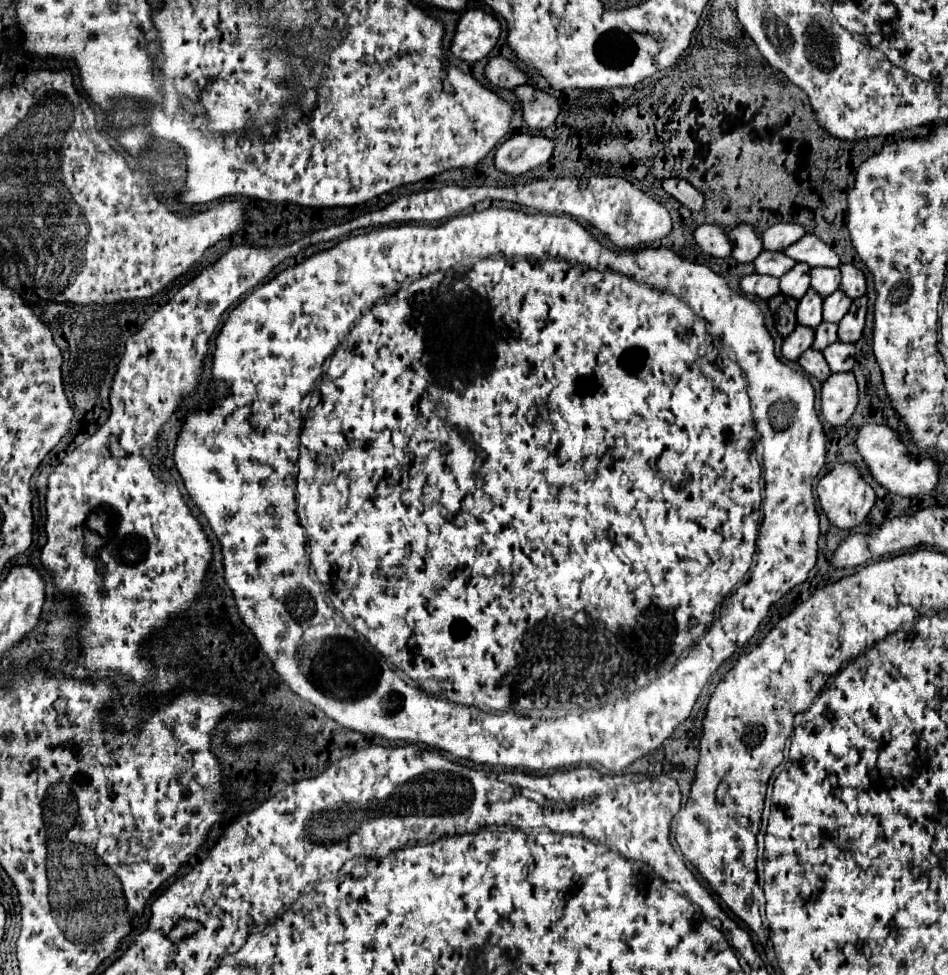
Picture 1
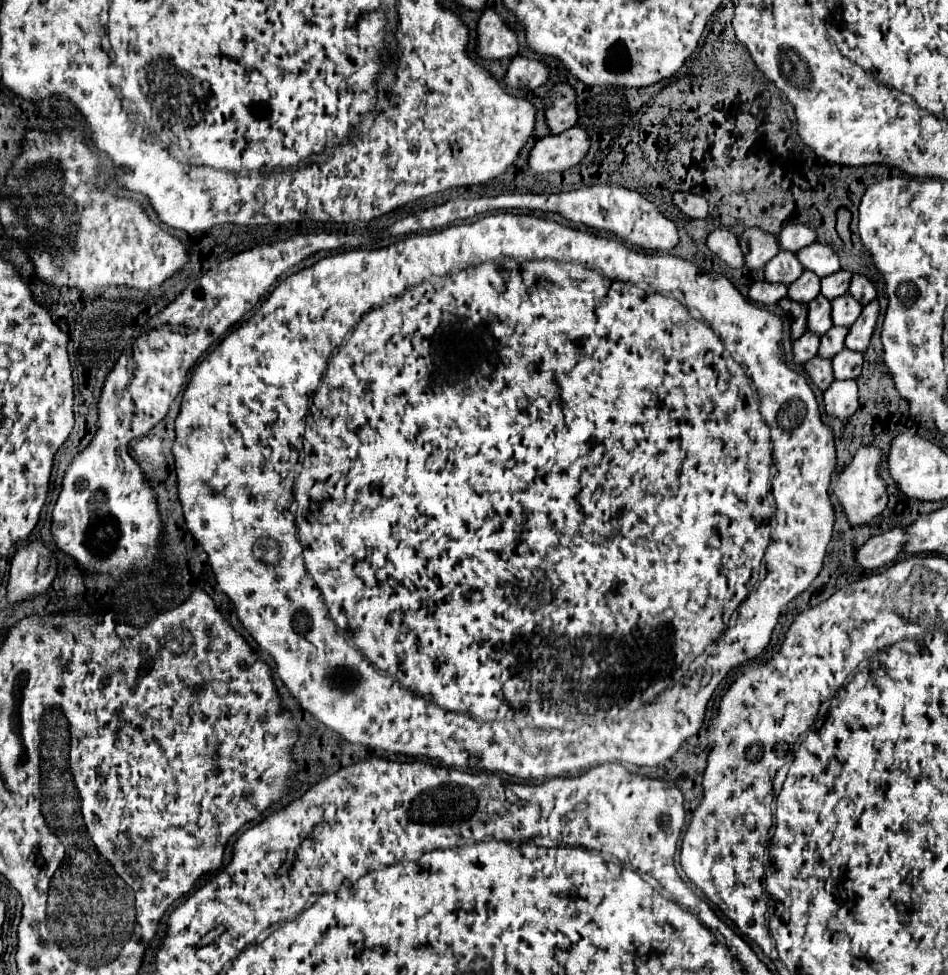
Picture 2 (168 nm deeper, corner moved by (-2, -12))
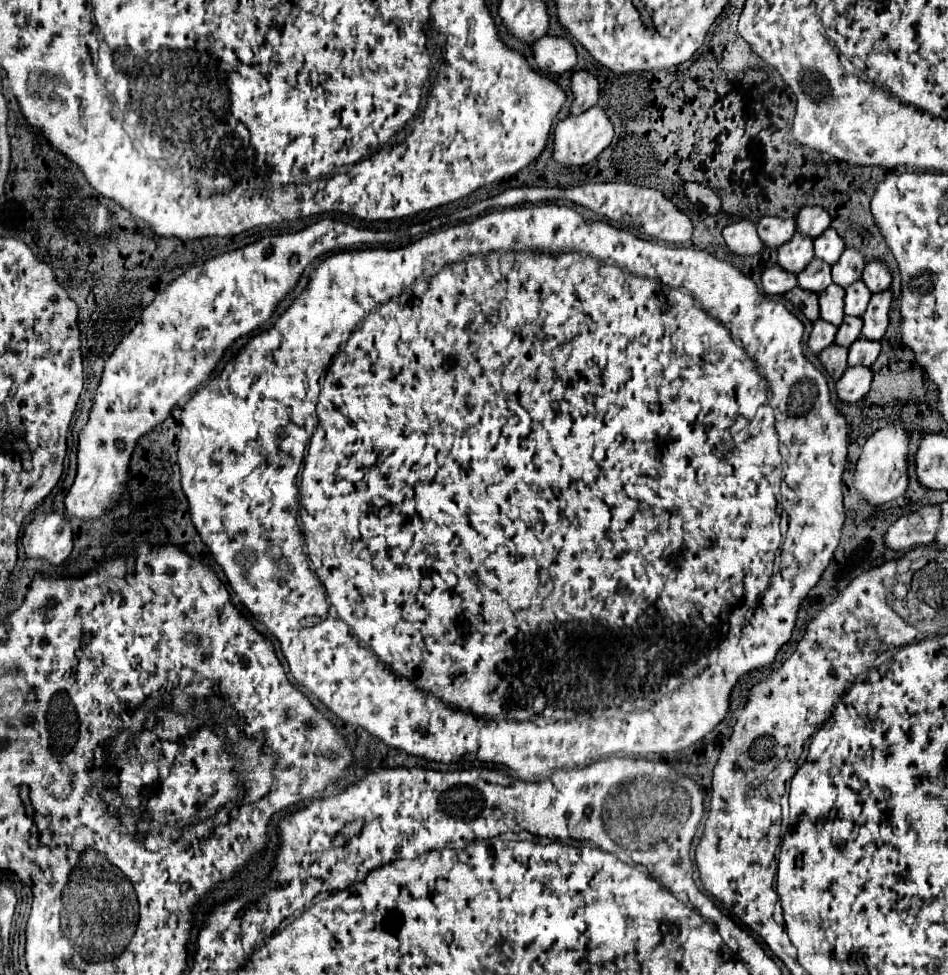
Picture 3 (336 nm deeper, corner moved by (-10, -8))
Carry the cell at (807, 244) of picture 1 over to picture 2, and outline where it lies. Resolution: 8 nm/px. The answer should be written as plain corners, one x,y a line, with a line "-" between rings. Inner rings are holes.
814,242
814,244
798,250
796,256
798,256
798,260
802,262
802,266
806,270
812,270
820,278
840,270
840,262
838,262
836,252
830,246
820,244
820,242

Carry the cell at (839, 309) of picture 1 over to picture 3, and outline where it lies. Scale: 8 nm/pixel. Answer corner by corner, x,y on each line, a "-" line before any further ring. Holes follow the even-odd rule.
862,280
854,282
852,286
846,288
846,298
844,298
844,314
846,316
864,316
866,306
870,302
872,292
866,288
866,284

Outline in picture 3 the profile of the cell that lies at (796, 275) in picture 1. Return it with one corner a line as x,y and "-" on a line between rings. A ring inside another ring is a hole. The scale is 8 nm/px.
814,258
800,274
798,274
798,286
802,290
810,290
820,294
824,288
828,288
832,284
830,278
830,264

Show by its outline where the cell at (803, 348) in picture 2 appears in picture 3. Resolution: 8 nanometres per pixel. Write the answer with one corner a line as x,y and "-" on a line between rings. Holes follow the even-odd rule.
818,318
812,326
810,338
808,338
808,348
812,354
820,354
824,348
828,348
834,342
834,334
836,334
836,326
832,326
830,322

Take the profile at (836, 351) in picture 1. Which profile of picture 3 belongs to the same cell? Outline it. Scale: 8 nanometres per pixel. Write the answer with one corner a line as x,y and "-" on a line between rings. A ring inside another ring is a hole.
860,336
848,348
848,366
872,366
878,352
880,352
880,342
872,342

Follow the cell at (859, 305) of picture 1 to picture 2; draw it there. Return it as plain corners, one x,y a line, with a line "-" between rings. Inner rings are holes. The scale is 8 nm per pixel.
872,300
864,306
862,314
858,316
858,320
850,326
850,332
846,336
846,348
850,350
858,350
858,352
864,352
870,344
870,336
876,328
876,320
878,320
878,312
880,312
880,306
878,306
878,300

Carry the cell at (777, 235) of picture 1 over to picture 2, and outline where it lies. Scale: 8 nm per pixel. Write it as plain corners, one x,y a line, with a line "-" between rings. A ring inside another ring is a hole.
786,224
782,228
782,232
778,234
778,240
780,240
782,250
798,252
800,248
816,242
816,232
814,232
814,228
810,228
806,224

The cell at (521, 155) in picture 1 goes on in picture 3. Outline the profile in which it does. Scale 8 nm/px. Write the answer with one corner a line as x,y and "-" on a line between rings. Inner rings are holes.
594,106
582,116
568,116
554,130
554,160
564,166
584,166
592,162
614,136
614,128
604,110

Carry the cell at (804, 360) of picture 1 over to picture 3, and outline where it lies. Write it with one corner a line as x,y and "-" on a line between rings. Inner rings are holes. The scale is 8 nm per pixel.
832,344
832,346
828,346
818,358
820,358
822,366
826,368
826,372
830,374
830,378
832,378
832,380
840,380
842,372
844,372
846,366
848,366
848,364
846,364
846,356
848,356
848,350
846,350
846,348

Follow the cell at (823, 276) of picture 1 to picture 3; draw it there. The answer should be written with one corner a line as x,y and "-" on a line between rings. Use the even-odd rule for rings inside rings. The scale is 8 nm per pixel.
846,248
844,254
840,256
840,260
832,266
834,284
838,284
842,288
848,288
856,280
860,280
864,266
866,266
866,262
864,262
862,254
854,248

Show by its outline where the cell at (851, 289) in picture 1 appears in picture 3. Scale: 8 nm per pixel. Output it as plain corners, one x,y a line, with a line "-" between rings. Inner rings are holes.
872,260
864,268
862,282
870,288
870,292
882,292
882,290
888,290
888,286
892,282
892,276
890,276
890,272
888,272
884,262

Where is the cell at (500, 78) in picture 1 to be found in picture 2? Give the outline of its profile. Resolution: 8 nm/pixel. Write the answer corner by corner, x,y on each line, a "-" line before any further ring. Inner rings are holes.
514,56
508,72
506,72
506,82
512,88
526,88
534,90
542,86
548,80
548,66
540,60
534,58
524,58
524,56

